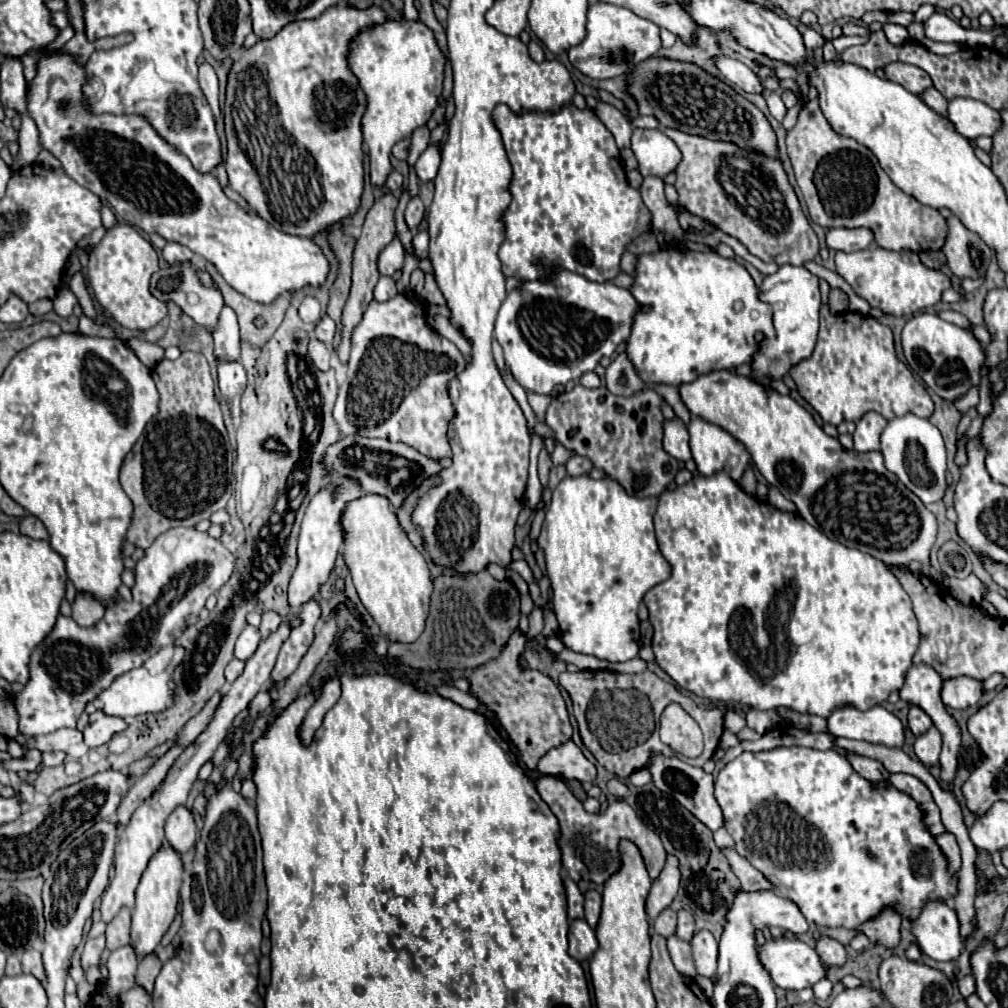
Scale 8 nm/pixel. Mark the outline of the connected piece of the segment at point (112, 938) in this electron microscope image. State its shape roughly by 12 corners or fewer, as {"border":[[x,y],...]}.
{"border":[[131,910],[121,912],[107,924],[107,948],[129,944]]}

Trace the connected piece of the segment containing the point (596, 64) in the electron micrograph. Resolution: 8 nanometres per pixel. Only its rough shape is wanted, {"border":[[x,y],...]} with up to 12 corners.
{"border":[[597,2],[567,54],[589,78],[617,78],[661,48],[659,26]]}

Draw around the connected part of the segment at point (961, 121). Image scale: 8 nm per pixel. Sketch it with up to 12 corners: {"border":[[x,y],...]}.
{"border":[[953,98],[947,118],[969,140],[1003,126],[999,110],[973,98]]}

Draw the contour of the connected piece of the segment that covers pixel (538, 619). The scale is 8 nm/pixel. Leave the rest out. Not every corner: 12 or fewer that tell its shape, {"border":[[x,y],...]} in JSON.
{"border":[[535,606],[529,618],[527,642],[533,642],[543,630],[541,608]]}

